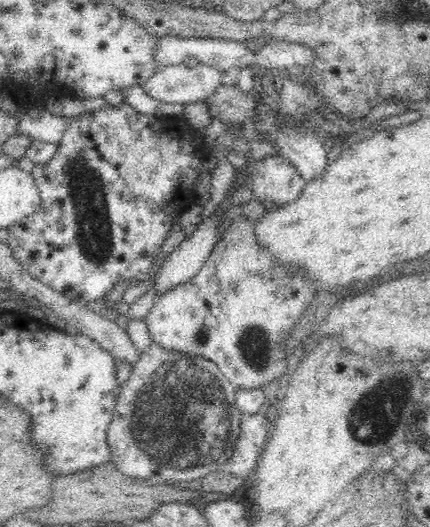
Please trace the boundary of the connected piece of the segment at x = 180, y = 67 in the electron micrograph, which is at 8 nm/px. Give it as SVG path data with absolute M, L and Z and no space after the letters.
M184 63L170 64L154 71L141 86L144 92L168 104L188 105L205 101L221 84L224 70L199 63L194 68Z

